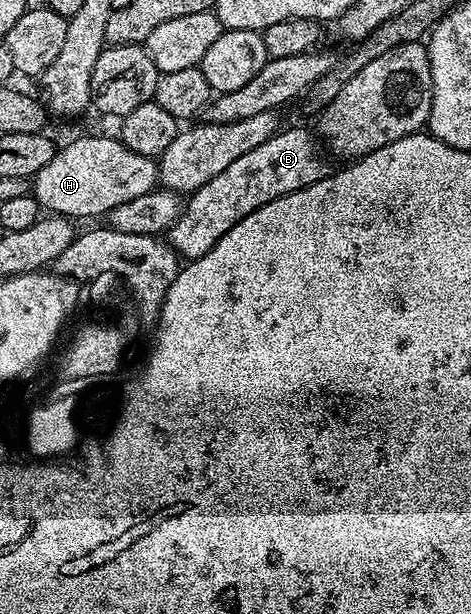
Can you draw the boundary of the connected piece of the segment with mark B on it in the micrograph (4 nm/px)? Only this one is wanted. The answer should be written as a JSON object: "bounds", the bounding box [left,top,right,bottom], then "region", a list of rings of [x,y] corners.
{"bounds":[167,127,331,260],"region":[[[288,127],[272,135],[263,145],[259,145],[259,149],[243,153],[239,161],[231,161],[219,177],[211,177],[207,185],[188,196],[189,201],[187,199],[184,204],[181,216],[167,232],[168,242],[182,260],[203,257],[203,253],[210,251],[219,237],[227,233],[227,229],[239,225],[247,213],[255,213],[255,209],[287,193],[315,185],[315,181],[330,174],[331,166],[325,160],[326,152],[318,136],[310,128],[309,132],[305,127]]]}

